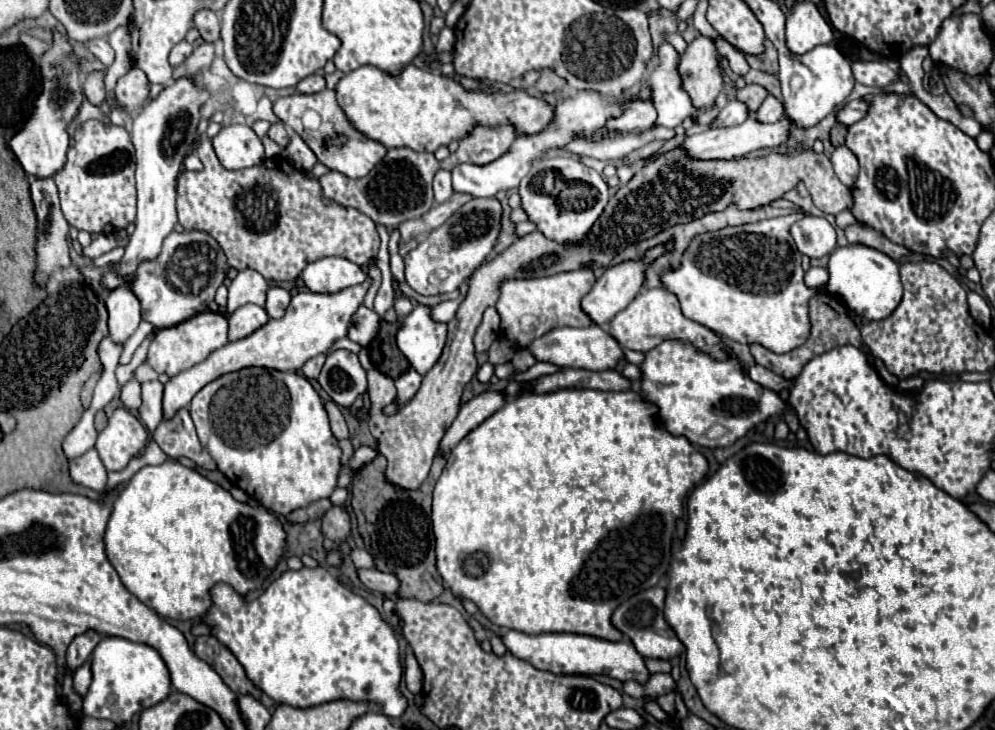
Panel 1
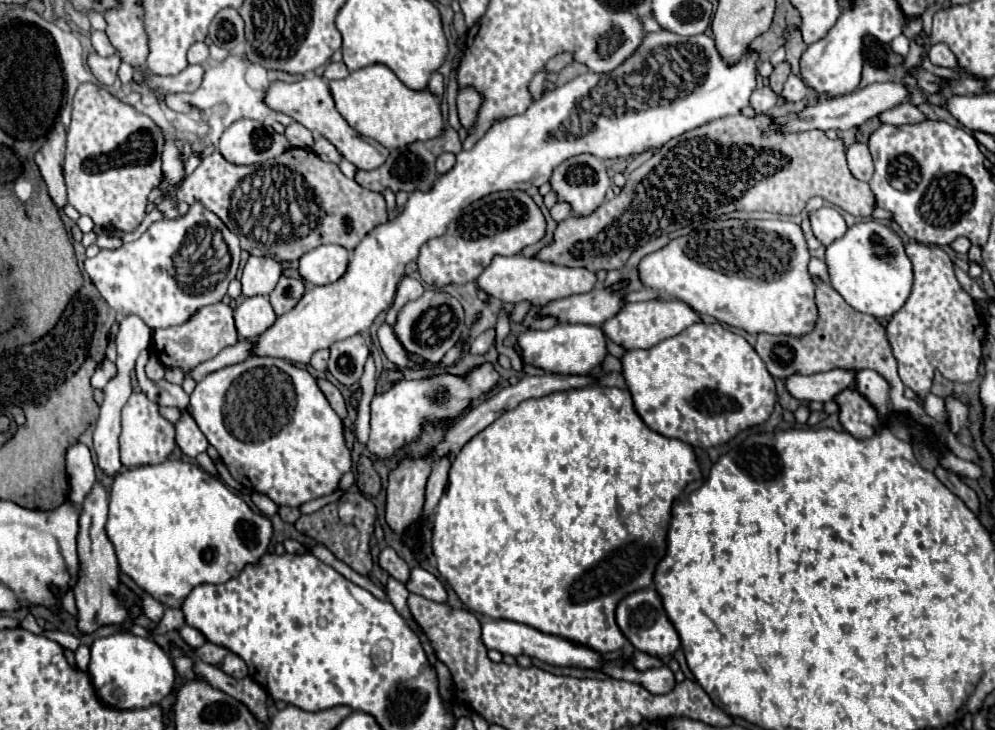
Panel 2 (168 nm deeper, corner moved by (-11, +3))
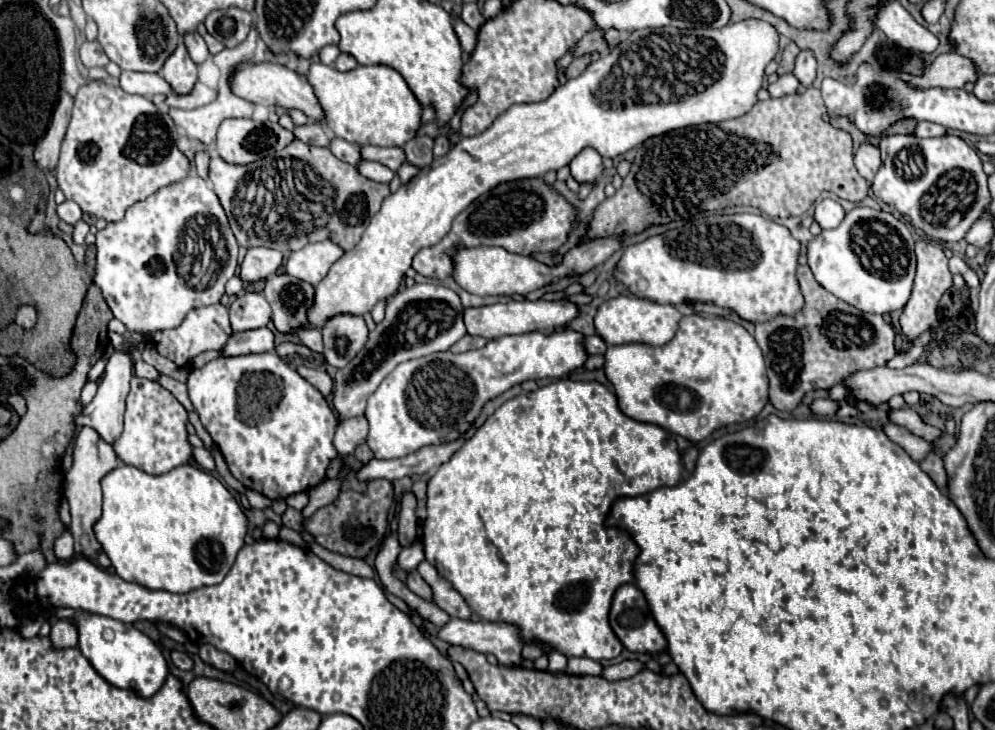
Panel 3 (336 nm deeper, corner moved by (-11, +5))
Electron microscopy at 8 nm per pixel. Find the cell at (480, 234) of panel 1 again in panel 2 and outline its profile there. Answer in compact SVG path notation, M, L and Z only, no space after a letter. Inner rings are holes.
M495 192L473 204L469 204L457 220L453 220L447 232L439 238L431 238L421 246L417 258L421 280L443 288L447 284L467 284L479 278L485 266L495 256L513 256L523 246L535 244L545 234L545 218L525 192Z

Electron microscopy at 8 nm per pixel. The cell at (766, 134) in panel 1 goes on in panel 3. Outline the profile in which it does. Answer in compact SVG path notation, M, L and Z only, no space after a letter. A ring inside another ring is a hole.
M951 50L947 54L937 56L935 62L925 70L925 76L899 76L915 84L917 88L963 88L967 82L975 82L979 78L979 72L975 72L975 64L971 64L971 60Z

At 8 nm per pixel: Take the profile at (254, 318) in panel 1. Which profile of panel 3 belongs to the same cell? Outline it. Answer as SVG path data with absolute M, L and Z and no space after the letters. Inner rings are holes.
M243 292L229 306L229 316L233 332L245 332L267 326L271 320L271 308L263 294Z

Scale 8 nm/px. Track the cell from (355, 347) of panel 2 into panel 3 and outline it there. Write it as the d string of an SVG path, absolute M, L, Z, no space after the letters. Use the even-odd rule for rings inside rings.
M353 314L331 316L321 332L325 344L323 356L335 368L345 368L367 342L367 324L361 316Z

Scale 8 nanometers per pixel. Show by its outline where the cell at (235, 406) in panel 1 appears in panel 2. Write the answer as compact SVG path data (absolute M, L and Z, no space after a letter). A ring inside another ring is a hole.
M251 356L207 374L191 394L191 410L197 426L219 452L231 476L245 488L269 496L277 506L303 506L309 500L327 496L337 490L341 476L351 470L351 450L345 444L341 418L319 390L317 380L287 360Z

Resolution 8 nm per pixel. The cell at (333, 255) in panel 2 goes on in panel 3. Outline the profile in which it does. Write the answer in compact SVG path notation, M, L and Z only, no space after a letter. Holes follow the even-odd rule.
M325 240L325 242L315 242L315 244L307 244L301 250L291 252L285 270L289 276L295 276L299 280L305 280L309 284L319 284L329 268L343 256L343 250Z

